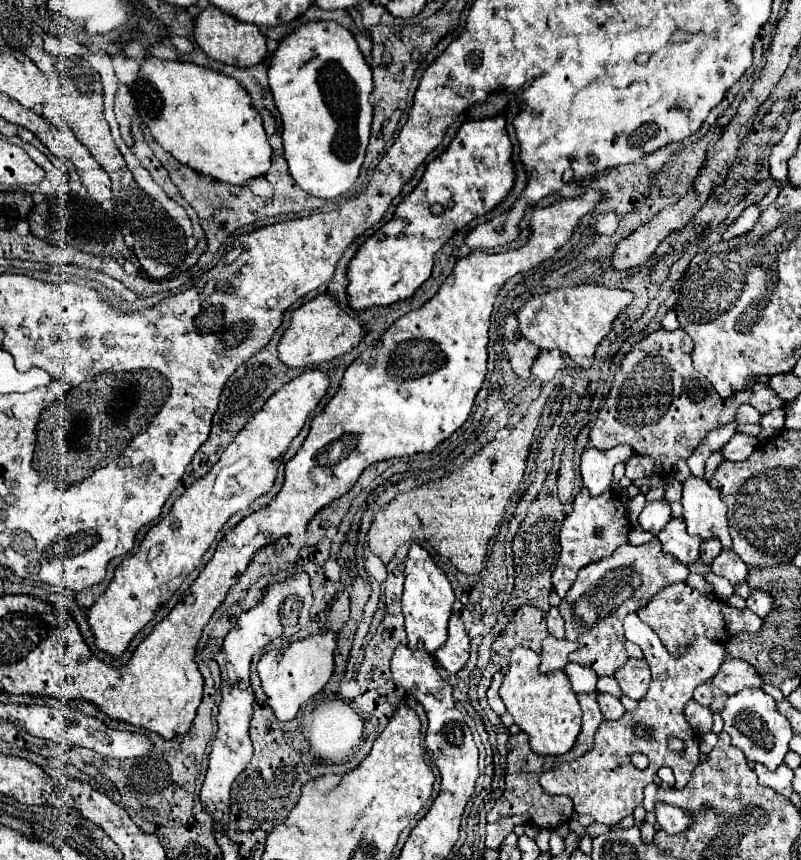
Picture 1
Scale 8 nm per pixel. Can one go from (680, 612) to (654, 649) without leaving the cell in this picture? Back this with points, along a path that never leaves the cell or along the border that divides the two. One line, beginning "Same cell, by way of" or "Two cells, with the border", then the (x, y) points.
Two cells, with the border (637, 613), (658, 634), (664, 646), (672, 654), (678, 655), (684, 652), (690, 645), (690, 642), (698, 636), (703, 636), (725, 645)

